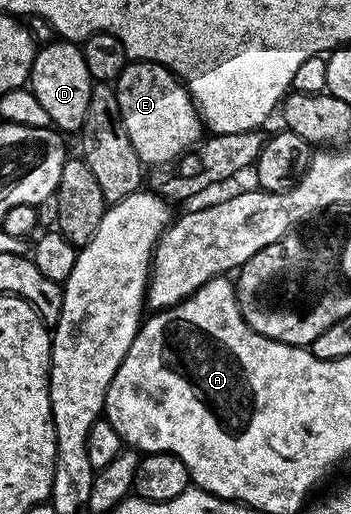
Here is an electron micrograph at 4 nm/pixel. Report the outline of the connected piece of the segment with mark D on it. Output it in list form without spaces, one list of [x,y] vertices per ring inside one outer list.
[[[57,39],[49,45],[37,48],[32,64],[30,88],[38,103],[42,103],[43,109],[46,110],[49,122],[57,130],[65,134],[75,134],[83,129],[86,111],[90,107],[90,91],[93,84],[90,71],[86,71],[86,59],[82,59],[79,44]]]

